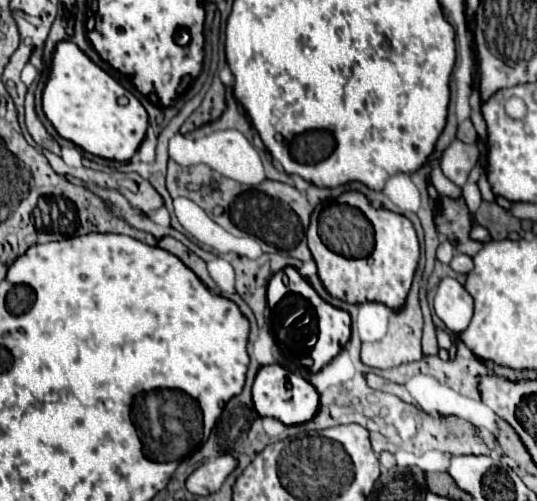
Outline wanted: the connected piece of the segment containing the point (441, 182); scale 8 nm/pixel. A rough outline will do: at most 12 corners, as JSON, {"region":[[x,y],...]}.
{"region":[[440,160],[430,180],[438,194],[458,198],[462,190],[442,174]]}

